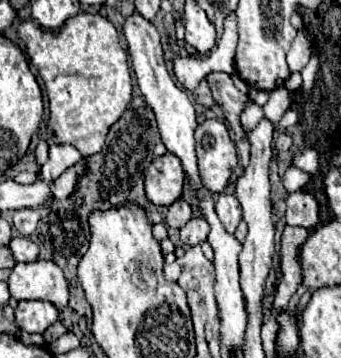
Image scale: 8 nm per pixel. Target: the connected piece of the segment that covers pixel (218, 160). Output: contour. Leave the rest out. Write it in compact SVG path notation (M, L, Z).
M206 119L196 129L196 153L198 153L198 171L202 183L212 193L224 191L232 169L238 165L236 145L228 135L224 121Z

